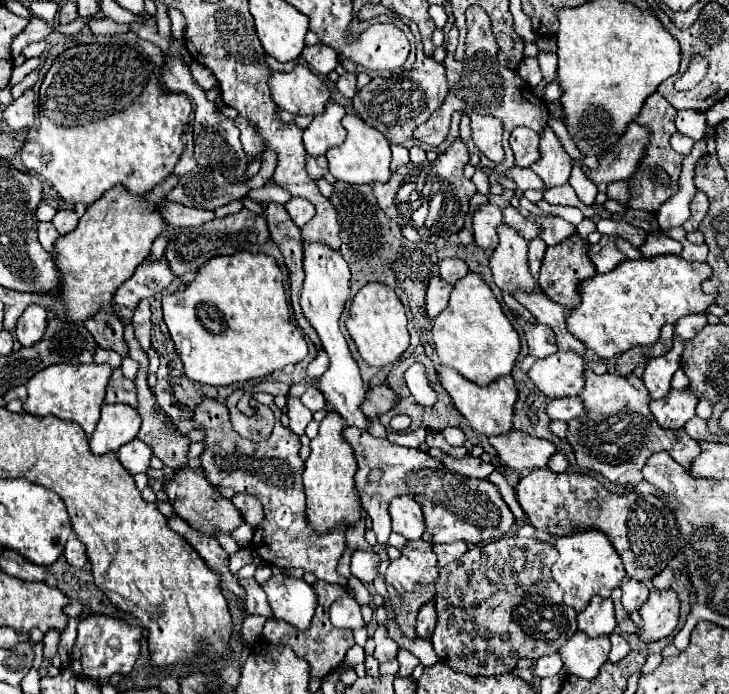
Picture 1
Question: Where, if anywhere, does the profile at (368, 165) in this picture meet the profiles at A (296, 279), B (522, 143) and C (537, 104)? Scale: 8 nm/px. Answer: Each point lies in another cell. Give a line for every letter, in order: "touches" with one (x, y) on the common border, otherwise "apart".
A: apart
B: apart
C: apart

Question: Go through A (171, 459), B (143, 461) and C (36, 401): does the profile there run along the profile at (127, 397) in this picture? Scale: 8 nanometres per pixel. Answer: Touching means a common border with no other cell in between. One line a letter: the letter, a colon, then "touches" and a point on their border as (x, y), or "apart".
A: touches (137, 393)
B: apart
C: touches (106, 386)

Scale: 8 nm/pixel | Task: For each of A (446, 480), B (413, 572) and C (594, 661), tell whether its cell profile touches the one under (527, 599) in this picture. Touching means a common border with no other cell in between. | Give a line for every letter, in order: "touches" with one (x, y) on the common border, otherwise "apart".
A: touches (490, 540)
B: touches (435, 582)
C: touches (567, 641)

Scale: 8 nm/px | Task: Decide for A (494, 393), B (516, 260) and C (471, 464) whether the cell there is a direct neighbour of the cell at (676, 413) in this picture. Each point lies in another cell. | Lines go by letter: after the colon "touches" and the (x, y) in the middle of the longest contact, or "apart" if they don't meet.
A: apart
B: apart
C: apart

